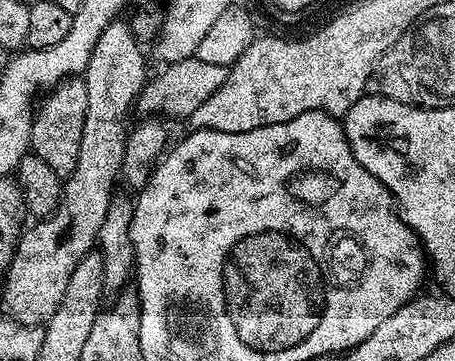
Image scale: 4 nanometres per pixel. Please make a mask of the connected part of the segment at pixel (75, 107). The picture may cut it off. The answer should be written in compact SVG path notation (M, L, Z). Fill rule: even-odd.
M81 76L67 77L41 98L34 114L30 148L60 178L67 178L76 167L80 155L80 135L84 135L84 115L88 111L88 91Z

